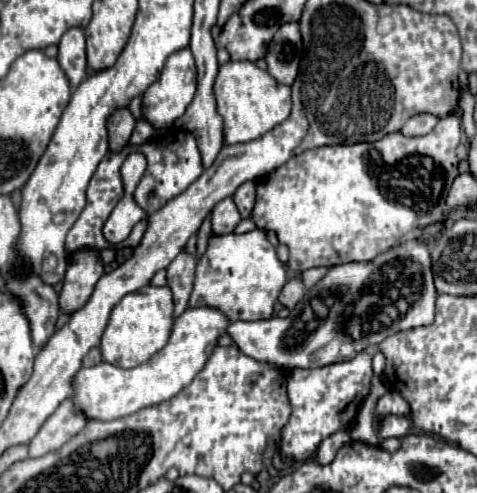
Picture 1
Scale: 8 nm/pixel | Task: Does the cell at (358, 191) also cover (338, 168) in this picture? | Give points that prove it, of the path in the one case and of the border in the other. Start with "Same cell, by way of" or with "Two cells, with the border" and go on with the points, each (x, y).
Same cell, by way of (350, 193)

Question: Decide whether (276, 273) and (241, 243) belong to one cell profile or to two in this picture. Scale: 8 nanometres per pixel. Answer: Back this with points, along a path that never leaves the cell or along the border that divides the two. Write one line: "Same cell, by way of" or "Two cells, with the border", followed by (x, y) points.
Same cell, by way of (250, 261)

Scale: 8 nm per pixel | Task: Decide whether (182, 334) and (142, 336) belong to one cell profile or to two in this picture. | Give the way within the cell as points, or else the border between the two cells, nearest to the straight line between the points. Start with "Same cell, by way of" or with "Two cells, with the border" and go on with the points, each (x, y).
Two cells, with the border (103, 361), (118, 365), (120, 368), (134, 368), (134, 366), (143, 364), (156, 352), (162, 350), (168, 343), (172, 335), (175, 317)

